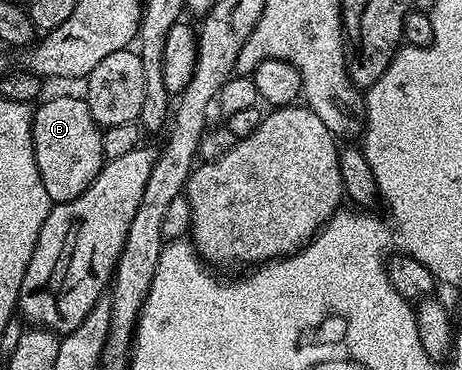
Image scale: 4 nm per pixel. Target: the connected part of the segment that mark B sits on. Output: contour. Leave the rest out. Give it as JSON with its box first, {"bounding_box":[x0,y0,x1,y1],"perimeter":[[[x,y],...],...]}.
{"bounding_box":[32,96,104,204],"perimeter":[[[54,96],[33,109],[34,125],[32,142],[34,143],[36,166],[40,179],[48,192],[48,198],[54,204],[63,204],[74,200],[100,174],[104,163],[102,152],[103,129],[92,118],[85,99],[78,96]]]}

